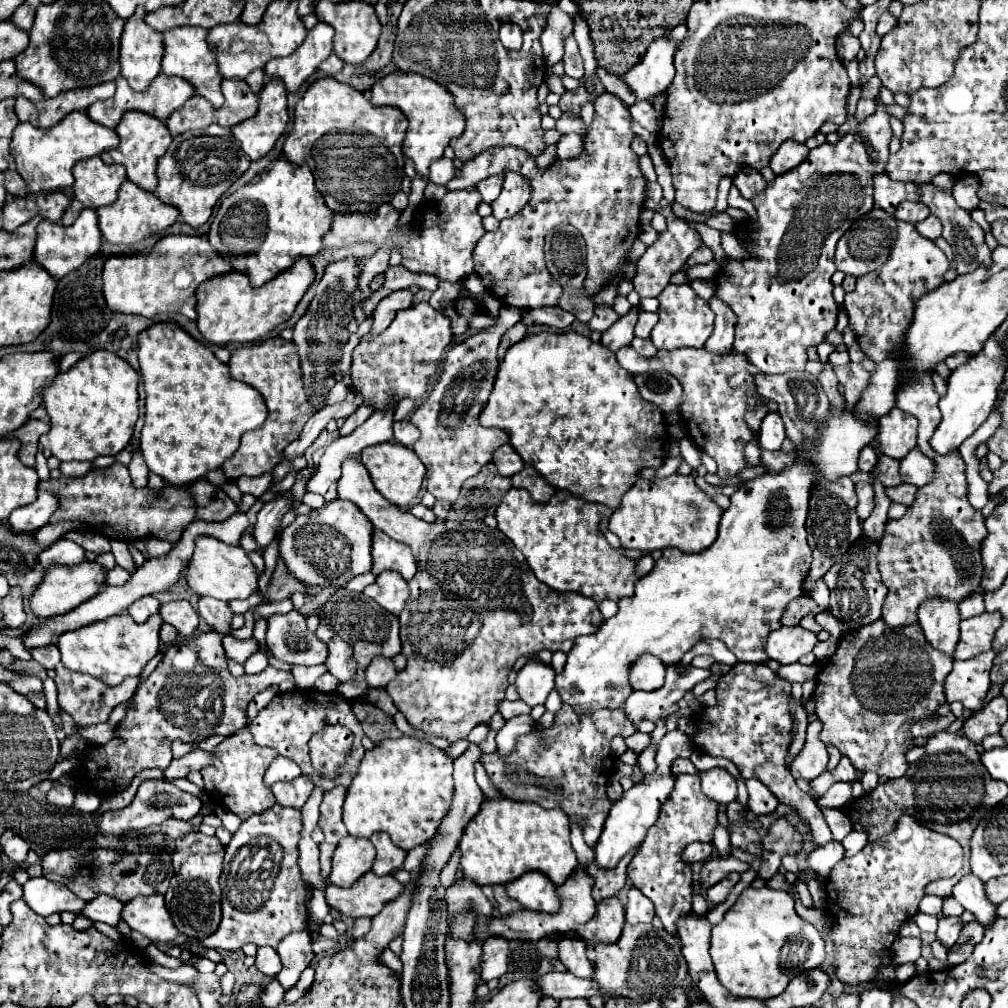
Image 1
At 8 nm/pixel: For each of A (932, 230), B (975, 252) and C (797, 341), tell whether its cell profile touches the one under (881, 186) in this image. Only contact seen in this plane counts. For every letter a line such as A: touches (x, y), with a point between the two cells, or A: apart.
A: apart
B: touches (918, 191)
C: touches (872, 187)

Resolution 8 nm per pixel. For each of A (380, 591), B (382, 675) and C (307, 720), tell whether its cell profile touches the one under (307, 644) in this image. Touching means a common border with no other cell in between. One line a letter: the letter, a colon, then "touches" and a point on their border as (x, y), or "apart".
A: apart
B: apart
C: apart

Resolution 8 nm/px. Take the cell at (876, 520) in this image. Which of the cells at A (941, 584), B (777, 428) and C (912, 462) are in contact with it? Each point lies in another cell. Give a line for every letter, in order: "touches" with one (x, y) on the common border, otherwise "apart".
A: touches (884, 529)
B: apart
C: apart

